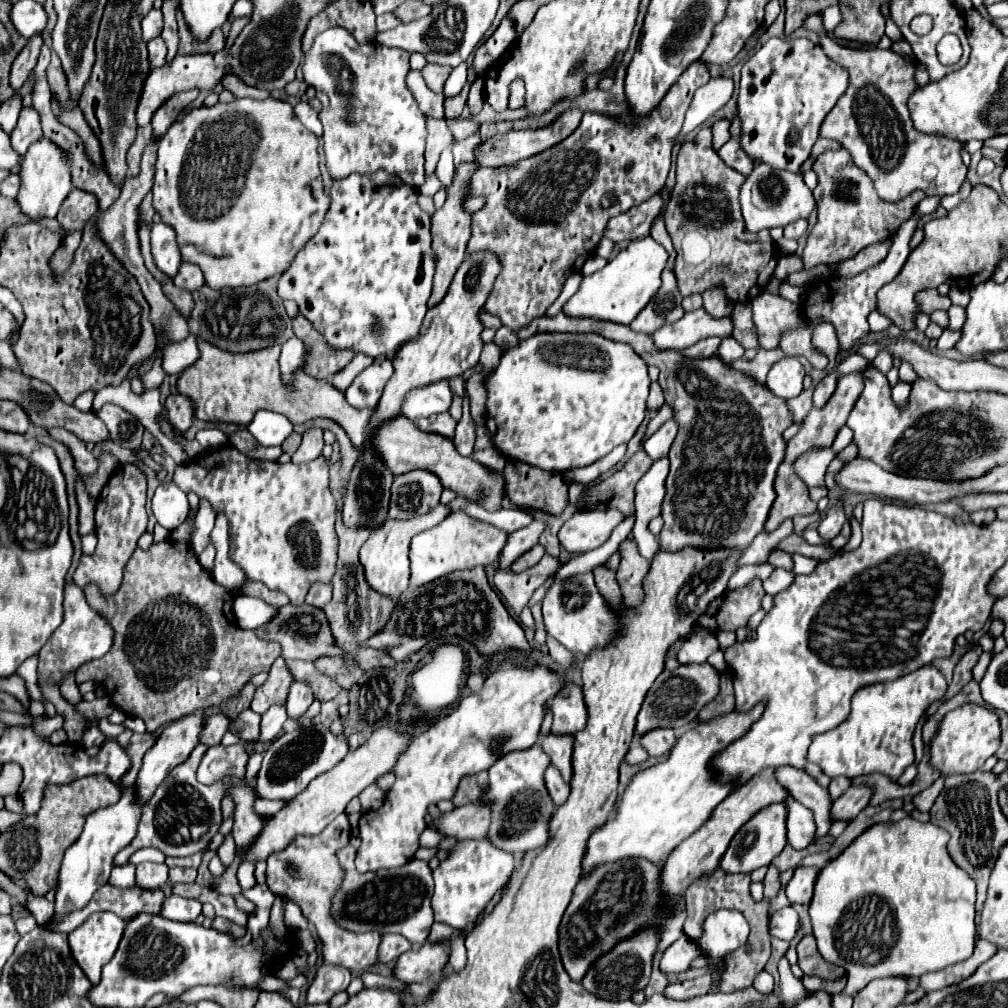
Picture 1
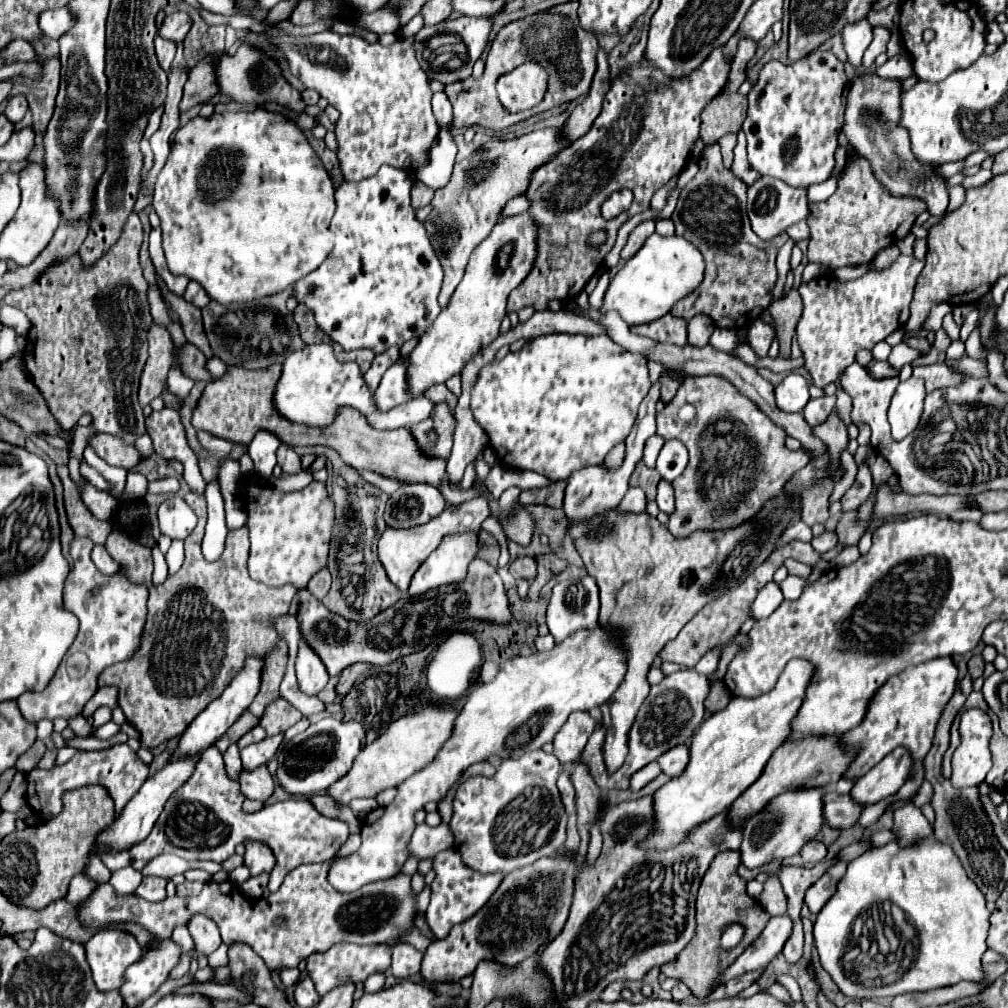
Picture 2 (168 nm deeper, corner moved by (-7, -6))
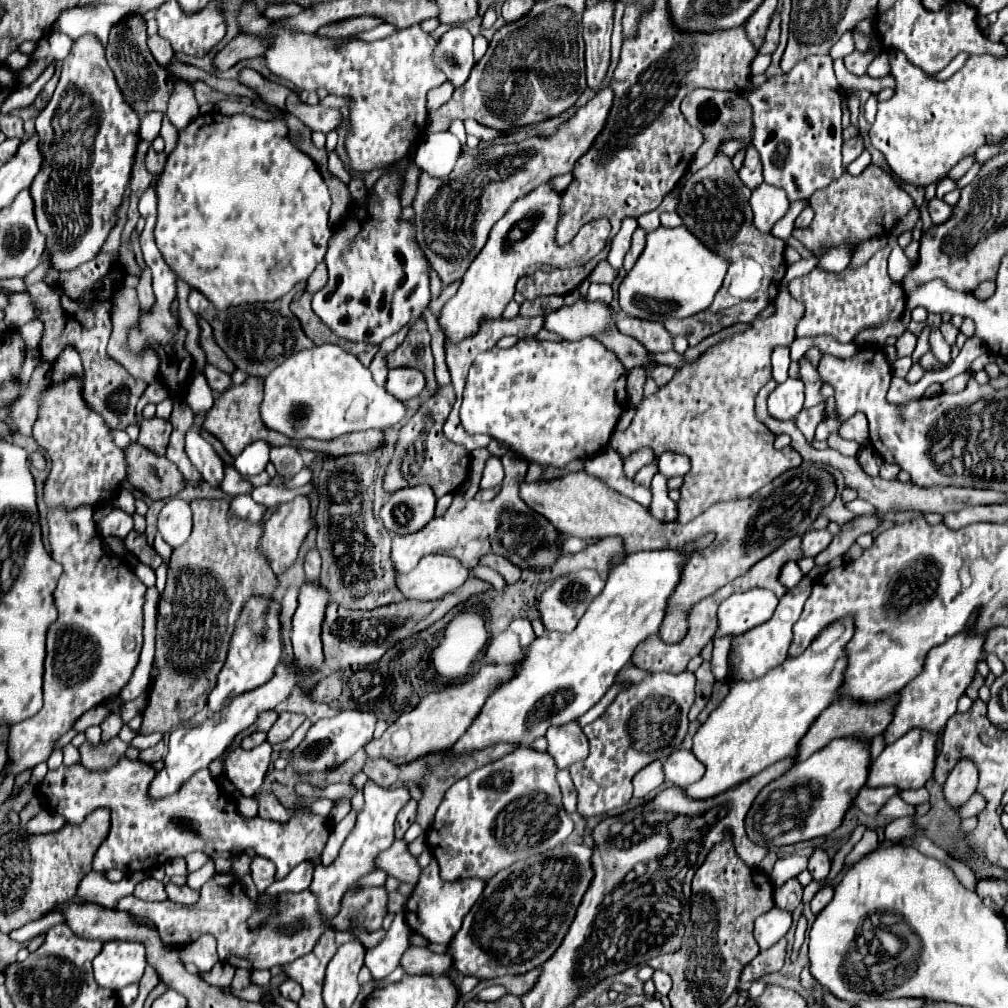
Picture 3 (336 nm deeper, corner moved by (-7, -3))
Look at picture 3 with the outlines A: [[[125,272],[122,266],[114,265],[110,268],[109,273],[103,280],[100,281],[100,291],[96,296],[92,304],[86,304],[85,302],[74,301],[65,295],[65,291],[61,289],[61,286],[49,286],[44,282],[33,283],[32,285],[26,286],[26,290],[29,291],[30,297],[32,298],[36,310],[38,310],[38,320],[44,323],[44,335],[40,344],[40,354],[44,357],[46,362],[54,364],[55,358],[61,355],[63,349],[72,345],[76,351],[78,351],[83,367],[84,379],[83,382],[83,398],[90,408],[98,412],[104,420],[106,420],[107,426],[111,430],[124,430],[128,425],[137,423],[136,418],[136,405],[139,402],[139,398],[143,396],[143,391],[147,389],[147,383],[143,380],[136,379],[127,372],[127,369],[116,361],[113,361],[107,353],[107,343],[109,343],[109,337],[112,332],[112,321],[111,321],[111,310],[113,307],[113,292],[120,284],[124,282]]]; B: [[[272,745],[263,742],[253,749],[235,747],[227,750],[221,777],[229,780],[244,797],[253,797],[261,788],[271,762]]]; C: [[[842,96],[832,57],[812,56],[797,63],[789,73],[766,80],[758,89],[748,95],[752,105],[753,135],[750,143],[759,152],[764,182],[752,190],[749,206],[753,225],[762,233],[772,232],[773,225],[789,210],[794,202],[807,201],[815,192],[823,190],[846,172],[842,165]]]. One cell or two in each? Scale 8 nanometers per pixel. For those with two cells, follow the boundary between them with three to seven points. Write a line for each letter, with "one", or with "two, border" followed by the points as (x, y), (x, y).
A: one
B: one
C: two, border (763, 182), (782, 188), (790, 203)

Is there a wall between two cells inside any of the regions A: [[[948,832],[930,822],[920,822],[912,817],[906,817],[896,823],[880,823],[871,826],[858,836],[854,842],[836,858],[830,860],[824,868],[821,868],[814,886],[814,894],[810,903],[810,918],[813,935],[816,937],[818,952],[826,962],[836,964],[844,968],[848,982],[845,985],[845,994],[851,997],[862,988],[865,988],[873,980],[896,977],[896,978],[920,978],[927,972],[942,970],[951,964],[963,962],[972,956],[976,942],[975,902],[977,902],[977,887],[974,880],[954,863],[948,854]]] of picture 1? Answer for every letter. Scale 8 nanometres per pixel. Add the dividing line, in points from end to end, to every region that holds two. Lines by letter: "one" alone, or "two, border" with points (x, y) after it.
A: one

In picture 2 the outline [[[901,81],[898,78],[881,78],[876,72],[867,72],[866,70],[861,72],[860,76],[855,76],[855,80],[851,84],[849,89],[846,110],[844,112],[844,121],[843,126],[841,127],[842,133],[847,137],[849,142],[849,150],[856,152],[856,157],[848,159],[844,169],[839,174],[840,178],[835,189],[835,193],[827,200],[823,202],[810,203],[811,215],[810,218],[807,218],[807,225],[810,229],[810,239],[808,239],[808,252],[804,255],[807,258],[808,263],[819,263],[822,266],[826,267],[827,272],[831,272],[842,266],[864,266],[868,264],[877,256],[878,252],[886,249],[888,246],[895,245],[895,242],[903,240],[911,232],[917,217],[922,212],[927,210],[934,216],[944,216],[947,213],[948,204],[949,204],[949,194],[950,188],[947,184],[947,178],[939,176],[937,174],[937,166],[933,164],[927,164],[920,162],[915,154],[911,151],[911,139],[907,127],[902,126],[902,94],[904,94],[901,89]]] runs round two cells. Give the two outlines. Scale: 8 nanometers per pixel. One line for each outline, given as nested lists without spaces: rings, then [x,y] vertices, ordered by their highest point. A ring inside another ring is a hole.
[[[866,70],[855,76],[849,89],[841,131],[847,137],[849,150],[869,161],[875,178],[889,194],[919,198],[933,217],[942,217],[948,209],[949,184],[947,178],[937,174],[937,166],[920,162],[911,151],[909,131],[902,126],[904,92],[901,81],[898,78],[881,78],[876,72]]]
[[[862,157],[848,159],[835,193],[823,202],[810,203],[811,215],[807,218],[810,229],[808,263],[819,263],[831,272],[842,266],[864,266],[878,252],[903,240],[911,232],[917,217],[927,210],[923,200],[912,197],[895,197],[886,191],[875,178],[869,161]]]

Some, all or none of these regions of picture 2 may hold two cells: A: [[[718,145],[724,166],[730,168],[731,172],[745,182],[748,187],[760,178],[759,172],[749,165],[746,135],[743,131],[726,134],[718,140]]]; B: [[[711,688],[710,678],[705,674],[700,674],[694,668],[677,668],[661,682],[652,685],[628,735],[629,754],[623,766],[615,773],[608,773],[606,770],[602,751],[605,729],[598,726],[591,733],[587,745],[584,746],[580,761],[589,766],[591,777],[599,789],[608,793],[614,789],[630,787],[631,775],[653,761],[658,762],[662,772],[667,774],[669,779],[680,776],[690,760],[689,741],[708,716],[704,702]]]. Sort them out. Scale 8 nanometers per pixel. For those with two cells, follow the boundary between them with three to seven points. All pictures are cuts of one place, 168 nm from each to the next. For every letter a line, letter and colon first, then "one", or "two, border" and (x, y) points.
A: two, border (738, 133), (733, 150), (730, 167)
B: two, border (688, 744), (678, 743), (661, 753), (656, 760)

